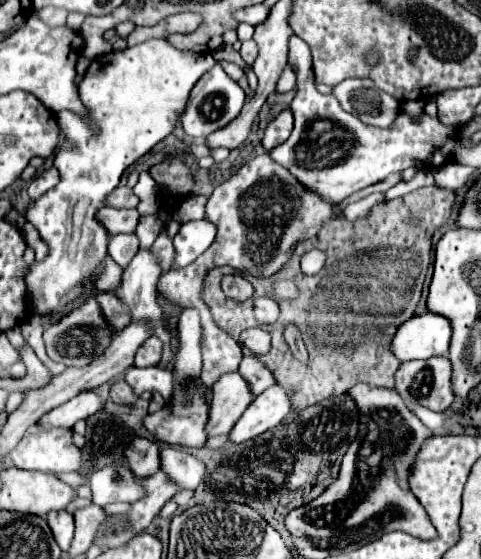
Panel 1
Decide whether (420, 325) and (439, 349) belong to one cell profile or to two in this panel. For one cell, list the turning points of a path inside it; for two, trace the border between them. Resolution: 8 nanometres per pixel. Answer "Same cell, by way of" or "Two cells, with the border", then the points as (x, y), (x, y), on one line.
Same cell, by way of (439, 340)

